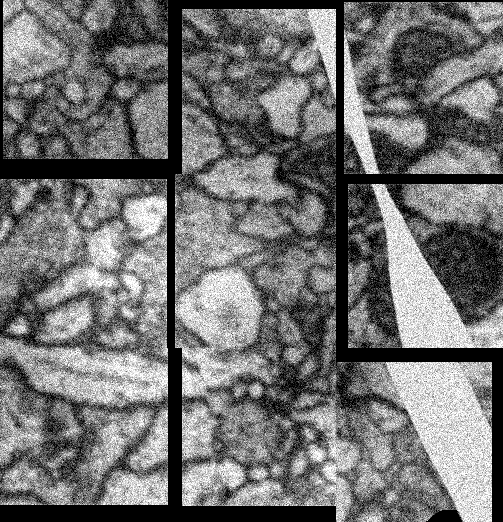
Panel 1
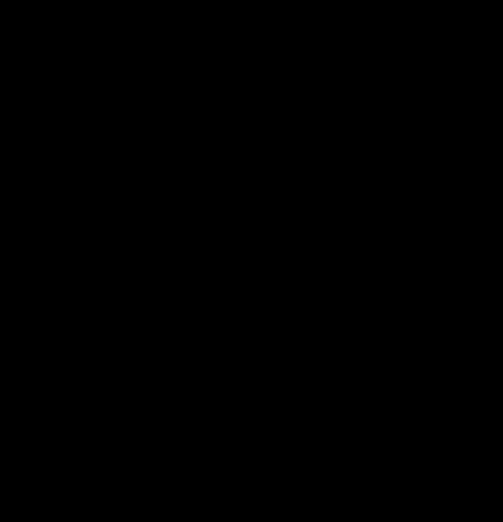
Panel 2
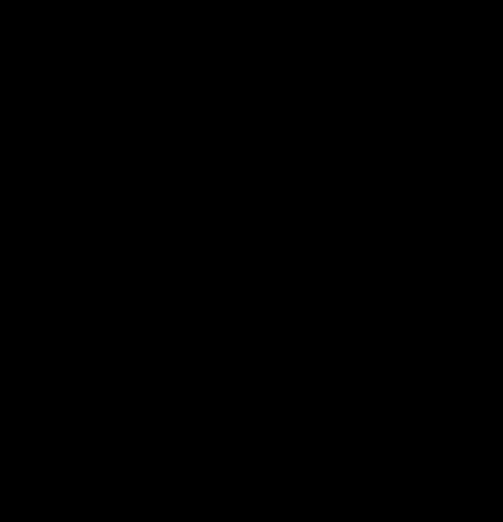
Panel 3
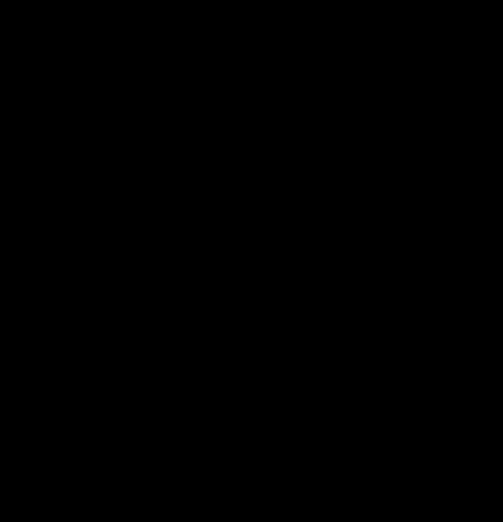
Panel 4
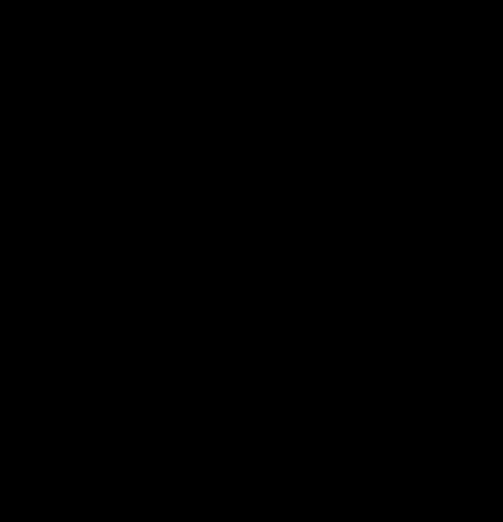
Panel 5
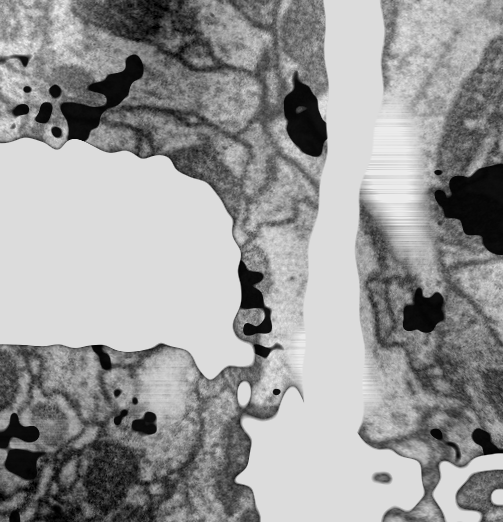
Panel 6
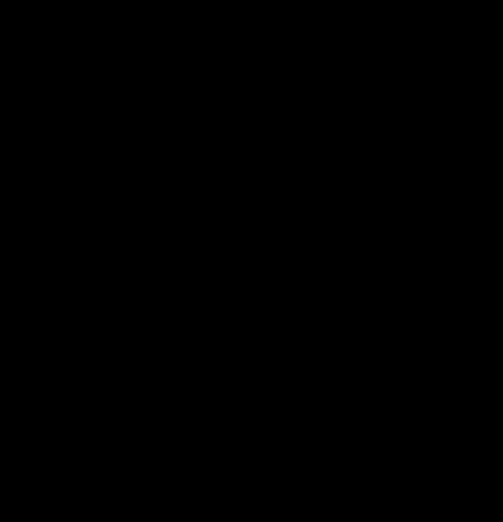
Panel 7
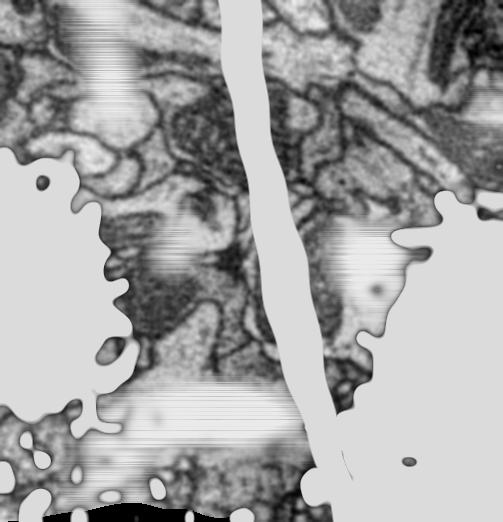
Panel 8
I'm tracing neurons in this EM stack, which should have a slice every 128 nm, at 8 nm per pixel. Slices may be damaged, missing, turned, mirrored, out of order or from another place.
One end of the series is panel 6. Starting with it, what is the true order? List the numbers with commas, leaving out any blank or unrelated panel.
6, 8, 1

